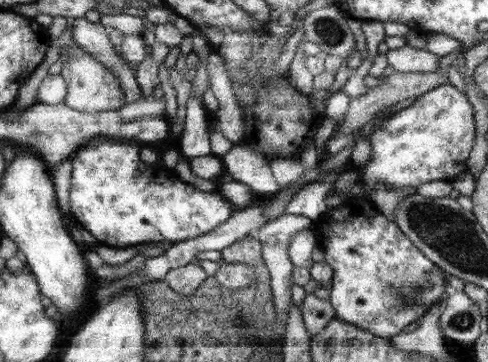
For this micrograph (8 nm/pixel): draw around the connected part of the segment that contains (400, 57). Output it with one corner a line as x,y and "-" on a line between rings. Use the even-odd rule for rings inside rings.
409,44
387,51
388,65
401,73
429,73
439,70
439,56

